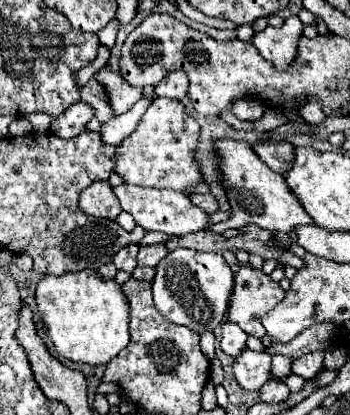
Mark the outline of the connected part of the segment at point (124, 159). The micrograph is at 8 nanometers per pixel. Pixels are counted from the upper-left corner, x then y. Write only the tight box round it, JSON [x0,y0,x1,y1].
[117,97,201,195]

